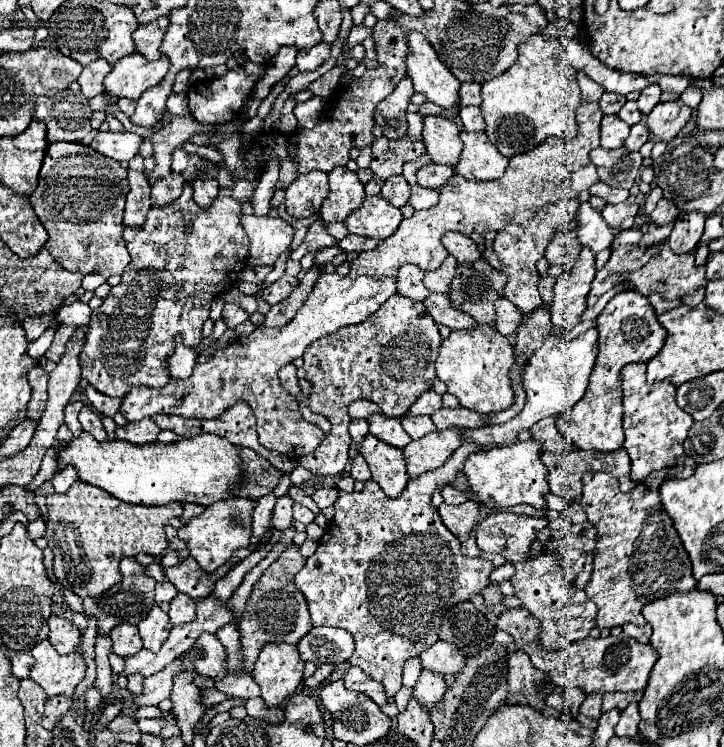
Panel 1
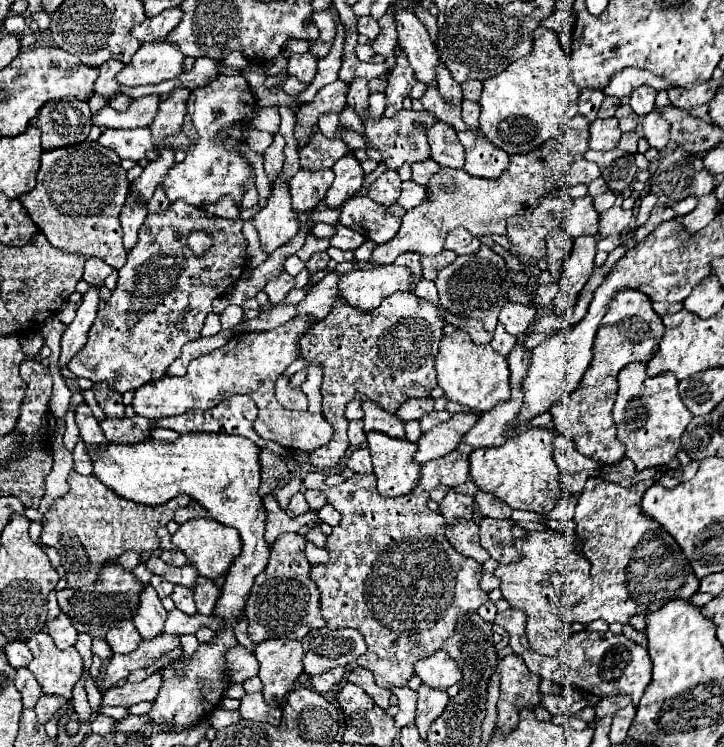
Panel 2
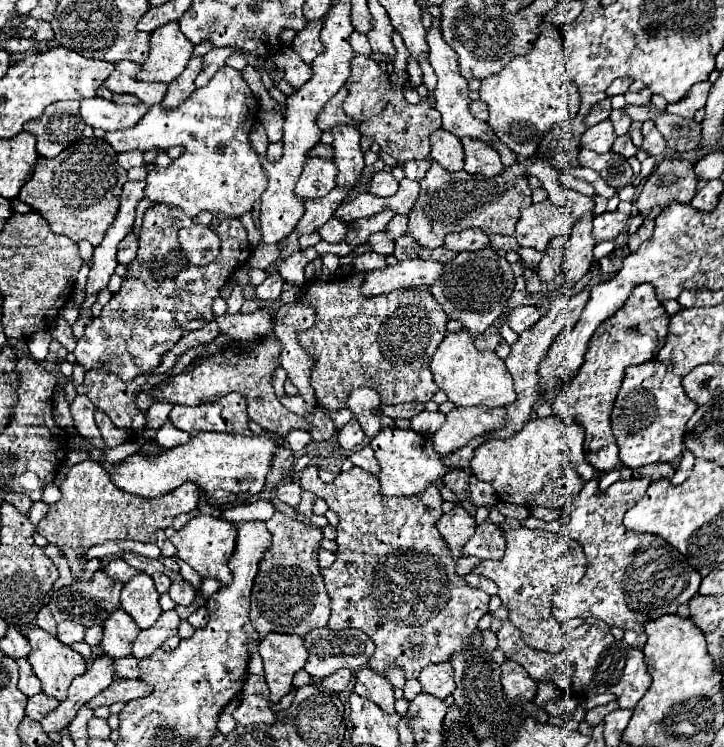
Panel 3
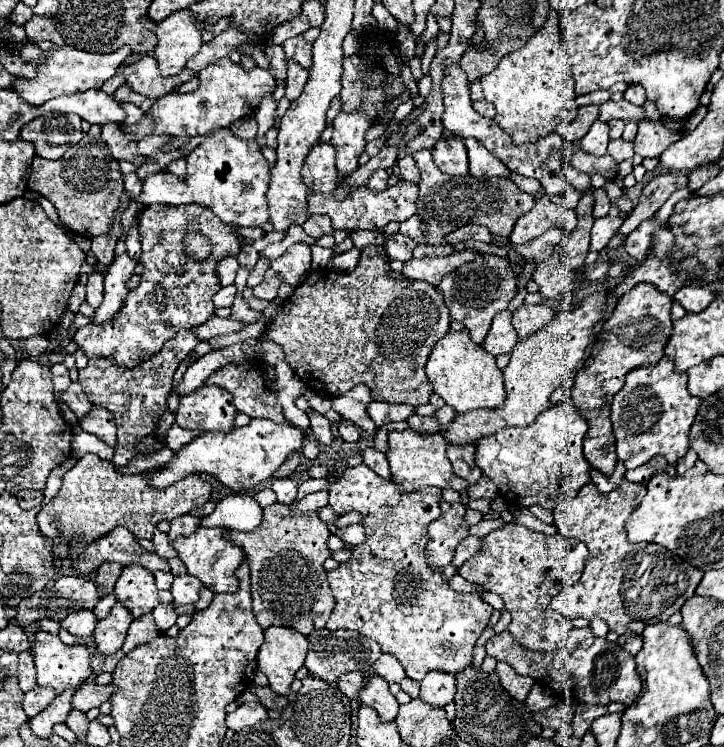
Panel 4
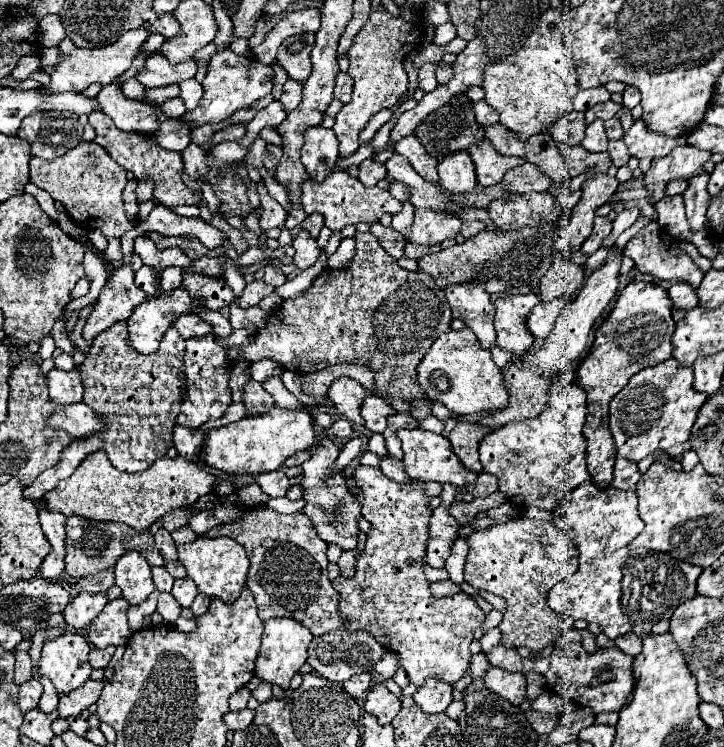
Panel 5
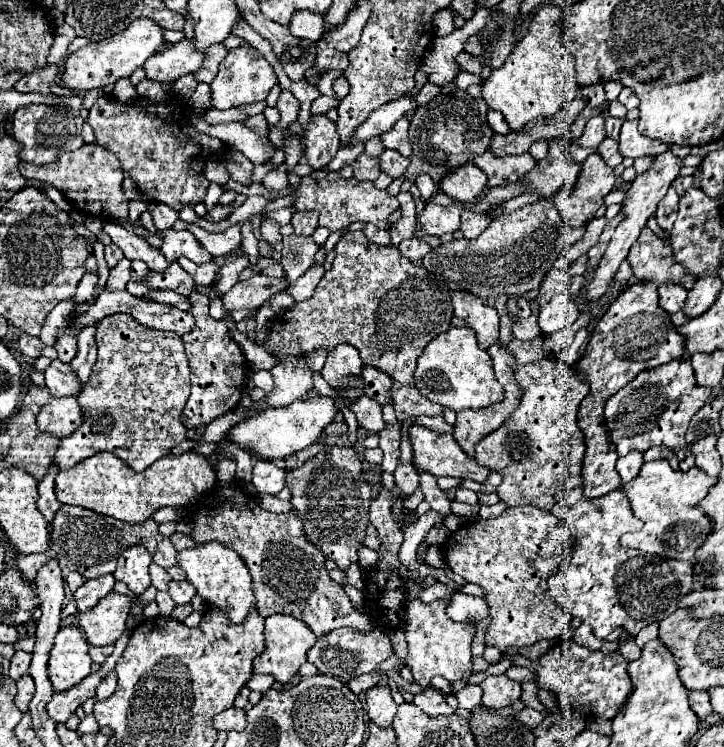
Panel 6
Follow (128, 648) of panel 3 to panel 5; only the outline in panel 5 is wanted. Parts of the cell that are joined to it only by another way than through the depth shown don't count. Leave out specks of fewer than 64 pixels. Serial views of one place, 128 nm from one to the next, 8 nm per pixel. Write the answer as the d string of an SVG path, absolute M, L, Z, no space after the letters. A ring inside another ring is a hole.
M116 598L110 600L104 610L88 624L88 640L94 648L106 648L106 646L120 646L126 644L132 636L132 630L126 622L126 610L128 600Z

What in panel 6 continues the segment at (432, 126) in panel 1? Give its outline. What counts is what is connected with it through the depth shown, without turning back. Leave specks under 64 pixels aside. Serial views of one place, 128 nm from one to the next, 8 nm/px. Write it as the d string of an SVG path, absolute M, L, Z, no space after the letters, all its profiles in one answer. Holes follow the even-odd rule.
M474 164L458 168L452 176L446 176L440 182L440 190L464 204L474 202L486 188L486 176Z

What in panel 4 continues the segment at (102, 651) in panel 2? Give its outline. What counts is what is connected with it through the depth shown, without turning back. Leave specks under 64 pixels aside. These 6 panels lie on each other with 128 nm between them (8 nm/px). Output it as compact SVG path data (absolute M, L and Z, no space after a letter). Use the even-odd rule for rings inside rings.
M108 594L108 596L102 596L100 600L98 600L98 604L96 604L96 618L100 620L100 618L104 618L104 616L108 616L108 612L110 612L110 608L116 604L118 600L116 600L116 596L114 594Z

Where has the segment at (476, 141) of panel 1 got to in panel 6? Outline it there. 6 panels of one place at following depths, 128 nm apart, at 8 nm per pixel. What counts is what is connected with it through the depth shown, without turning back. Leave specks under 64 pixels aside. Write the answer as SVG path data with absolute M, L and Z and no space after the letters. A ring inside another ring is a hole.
M484 152L484 156L476 156L474 164L486 172L488 186L506 186L522 180L530 170L536 168L538 162L528 152L502 158L492 156L492 152Z

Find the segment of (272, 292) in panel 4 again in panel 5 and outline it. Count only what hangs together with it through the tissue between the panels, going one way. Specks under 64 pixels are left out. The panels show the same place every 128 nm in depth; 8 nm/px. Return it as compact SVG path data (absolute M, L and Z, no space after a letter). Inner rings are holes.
M252 280L250 284L246 284L242 294L234 302L240 308L252 308L252 306L256 306L262 298L266 298L272 292L274 292L274 286L264 284L264 280Z

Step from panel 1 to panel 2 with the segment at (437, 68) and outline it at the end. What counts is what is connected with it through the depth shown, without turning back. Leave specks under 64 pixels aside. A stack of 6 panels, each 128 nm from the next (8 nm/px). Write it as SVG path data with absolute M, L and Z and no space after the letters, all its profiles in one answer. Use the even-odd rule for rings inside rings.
M390 4L390 10L398 28L398 44L404 48L416 78L426 82L428 86L436 84L434 68L438 64L438 54L424 24L412 10L400 10L394 4Z

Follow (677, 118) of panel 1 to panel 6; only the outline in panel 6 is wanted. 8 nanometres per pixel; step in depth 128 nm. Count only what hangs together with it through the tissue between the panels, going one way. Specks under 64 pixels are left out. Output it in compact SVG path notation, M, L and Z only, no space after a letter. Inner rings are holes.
M626 120L620 130L618 150L622 156L640 158L640 156L648 156L648 154L654 154L654 156L662 154L668 150L668 146L664 146L660 140L652 140L652 138L642 136L638 132L638 120Z

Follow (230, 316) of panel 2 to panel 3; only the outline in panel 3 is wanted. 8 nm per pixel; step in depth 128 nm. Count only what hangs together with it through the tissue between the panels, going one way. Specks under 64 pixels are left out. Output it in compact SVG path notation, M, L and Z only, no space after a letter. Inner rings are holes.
M234 284L234 290L232 290L232 294L230 294L230 298L228 298L228 314L238 314L240 312L240 308L242 308L242 304L244 304L244 296L242 296L242 286L240 284Z

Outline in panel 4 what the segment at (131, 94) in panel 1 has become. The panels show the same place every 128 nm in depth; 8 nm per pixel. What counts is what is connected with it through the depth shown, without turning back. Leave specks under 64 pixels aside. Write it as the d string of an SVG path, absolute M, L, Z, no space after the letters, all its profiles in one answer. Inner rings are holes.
M182 8L164 18L156 28L156 36L158 44L154 56L164 76L178 74L186 66L188 58L198 54L202 48L202 30L198 28L198 18L190 8Z

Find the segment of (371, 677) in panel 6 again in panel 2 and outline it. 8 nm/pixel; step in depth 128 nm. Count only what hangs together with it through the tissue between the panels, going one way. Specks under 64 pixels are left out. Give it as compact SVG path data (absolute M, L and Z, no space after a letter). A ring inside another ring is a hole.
M344 666L332 668L330 672L324 672L324 674L320 674L320 676L314 676L314 678L312 678L312 686L314 686L314 690L318 690L318 692L332 692L332 690L336 690L336 688L342 684L344 674L346 674L346 668L344 668Z

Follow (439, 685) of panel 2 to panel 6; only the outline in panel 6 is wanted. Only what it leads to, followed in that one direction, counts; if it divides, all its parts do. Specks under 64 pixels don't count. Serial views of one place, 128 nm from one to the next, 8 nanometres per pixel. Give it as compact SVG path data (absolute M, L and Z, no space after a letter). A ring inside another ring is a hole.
M428 688L420 694L416 694L414 704L428 716L452 716L454 714L454 710L446 704L444 696L434 688Z

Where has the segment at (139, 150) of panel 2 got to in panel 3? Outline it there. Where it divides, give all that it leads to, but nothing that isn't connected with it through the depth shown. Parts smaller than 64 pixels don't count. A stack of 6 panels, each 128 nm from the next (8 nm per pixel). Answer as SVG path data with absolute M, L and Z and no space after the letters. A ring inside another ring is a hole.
M222 66L204 88L194 90L180 106L168 110L154 104L144 118L138 120L138 124L124 130L106 132L104 138L116 152L134 148L146 152L156 146L184 146L186 152L180 156L180 160L174 160L170 168L154 168L148 172L144 198L154 204L178 206L190 216L214 212L240 218L252 210L254 202L260 200L268 188L268 176L260 164L260 154L248 140L256 118L258 100L248 82L238 70Z

